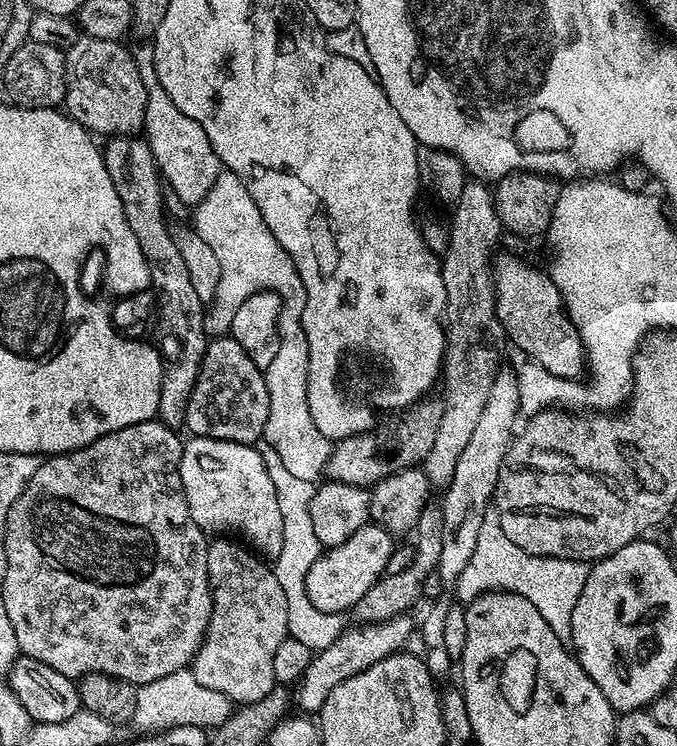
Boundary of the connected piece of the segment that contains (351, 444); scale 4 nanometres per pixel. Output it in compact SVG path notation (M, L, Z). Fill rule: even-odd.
M432 399L417 400L399 414L393 415L389 424L381 423L371 430L349 434L345 440L339 441L328 459L327 479L371 489L379 480L385 480L391 472L401 472L403 468L423 465L434 446L434 437L437 436L438 426L442 423L444 409L443 399Z

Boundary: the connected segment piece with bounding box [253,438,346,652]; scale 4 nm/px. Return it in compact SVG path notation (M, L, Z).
M263 440L256 441L253 447L262 454L262 460L266 470L275 486L275 494L278 499L278 508L283 518L283 540L281 553L274 558L272 569L287 604L287 628L289 636L297 638L298 642L305 643L306 648L313 652L325 649L337 640L343 632L346 621L341 613L320 611L309 600L306 594L306 574L321 554L320 543L315 537L314 526L311 525L309 504L313 501L316 486L313 481L295 477L290 470L283 465L282 458L275 452L274 446Z

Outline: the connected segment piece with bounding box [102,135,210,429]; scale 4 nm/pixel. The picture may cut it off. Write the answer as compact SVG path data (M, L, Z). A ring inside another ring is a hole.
M135 135L113 136L103 145L102 151L110 182L114 182L114 190L118 190L118 198L122 202L122 214L126 214L126 222L130 222L130 230L134 230L134 238L138 238L138 246L142 246L142 254L148 259L148 273L158 293L163 319L172 327L180 343L180 357L177 360L175 357L165 367L158 398L160 423L168 428L179 429L184 423L186 402L190 402L190 390L194 390L204 351L208 349L210 337L204 331L206 305L200 301L190 283L186 261L182 259L182 254L178 254L178 246L174 246L170 224L164 221L165 189L162 187L158 162L152 156L147 139Z

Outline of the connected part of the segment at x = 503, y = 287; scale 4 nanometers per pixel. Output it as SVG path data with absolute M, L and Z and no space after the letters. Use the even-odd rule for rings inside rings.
M501 251L492 265L492 284L496 288L496 313L498 322L502 322L504 335L520 352L525 352L534 363L549 376L560 376L564 380L576 380L586 372L584 343L580 341L574 322L568 317L564 308L562 294L558 294L558 286L554 286L551 275L547 271L539 272L532 264L527 264L520 256L511 256Z

